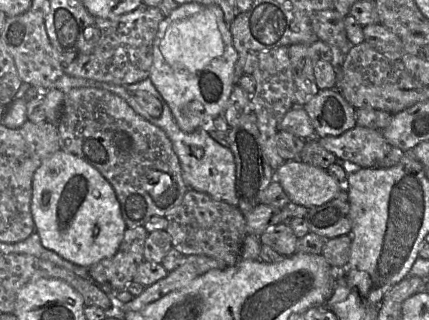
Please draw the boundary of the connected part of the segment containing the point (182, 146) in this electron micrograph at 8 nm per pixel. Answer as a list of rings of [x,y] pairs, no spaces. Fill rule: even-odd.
[[[63,74],[57,81],[55,81],[50,89],[58,89],[63,93],[74,88],[80,87],[94,87],[110,91],[121,98],[123,98],[128,105],[140,116],[149,121],[155,126],[161,128],[170,139],[173,149],[178,156],[180,166],[182,169],[182,176],[190,189],[207,193],[216,200],[226,202],[232,206],[238,205],[238,199],[235,191],[235,174],[236,165],[234,155],[230,148],[224,147],[216,142],[203,128],[199,128],[194,132],[184,132],[178,126],[175,118],[163,98],[156,97],[162,104],[162,113],[158,117],[151,116],[134,98],[132,92],[142,91],[142,88],[125,87],[124,85],[116,85],[108,82],[100,82],[92,79],[79,78]]]

